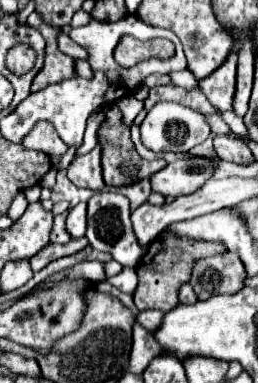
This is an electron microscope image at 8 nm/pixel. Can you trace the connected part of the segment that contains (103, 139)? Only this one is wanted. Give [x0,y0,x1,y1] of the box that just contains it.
[98,103,166,187]

